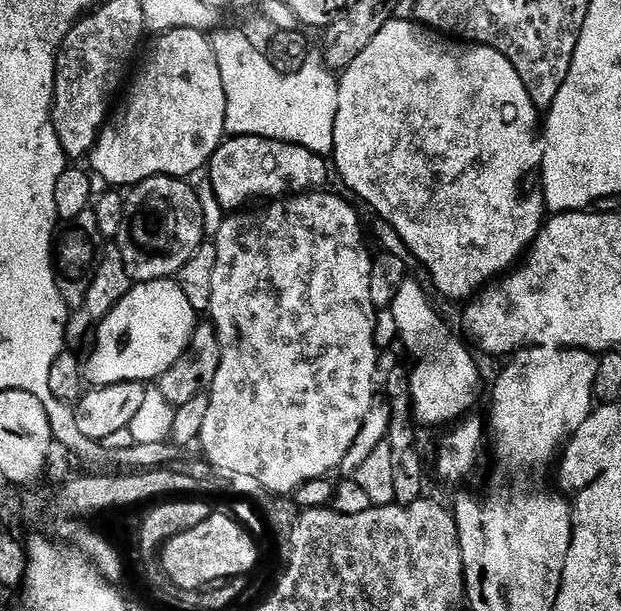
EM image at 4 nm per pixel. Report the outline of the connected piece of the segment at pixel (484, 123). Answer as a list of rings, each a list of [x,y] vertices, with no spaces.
[[[393,20],[387,22],[382,28],[382,32],[378,32],[378,36],[374,36],[374,40],[370,40],[370,45],[362,52],[362,56],[358,56],[358,60],[354,60],[354,64],[350,64],[339,75],[338,81],[338,116],[334,120],[334,144],[330,155],[331,161],[334,163],[334,170],[340,173],[340,178],[373,210],[376,216],[389,222],[398,236],[402,238],[402,243],[406,244],[413,259],[420,261],[422,265],[428,269],[428,274],[432,277],[432,282],[436,285],[436,290],[444,298],[464,298],[463,300],[471,300],[485,289],[489,284],[497,281],[501,276],[509,273],[527,254],[532,246],[532,241],[540,234],[540,227],[546,221],[546,207],[544,204],[544,187],[540,181],[540,165],[544,163],[544,151],[538,145],[538,122],[536,126],[536,117],[538,111],[536,105],[530,100],[530,96],[526,92],[526,84],[522,84],[522,76],[518,76],[518,72],[514,68],[514,64],[510,64],[510,60],[506,60],[506,56],[502,56],[502,52],[498,52],[489,46],[477,46],[471,42],[457,40],[451,36],[445,36],[435,30],[429,30],[428,27],[420,25],[419,22],[402,22]]]

